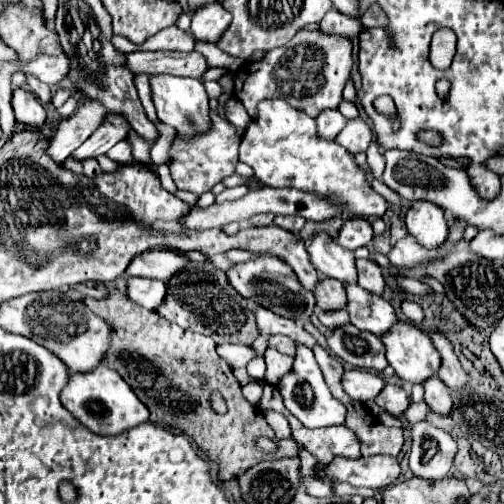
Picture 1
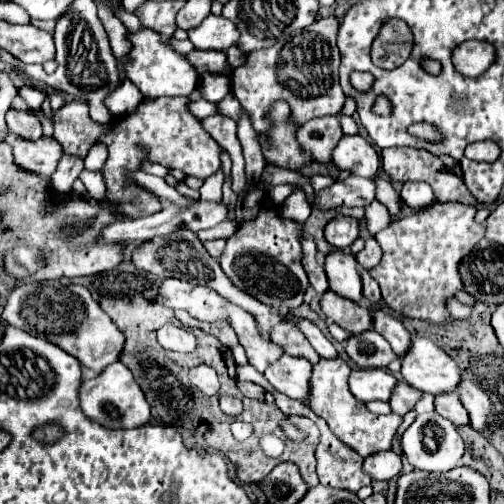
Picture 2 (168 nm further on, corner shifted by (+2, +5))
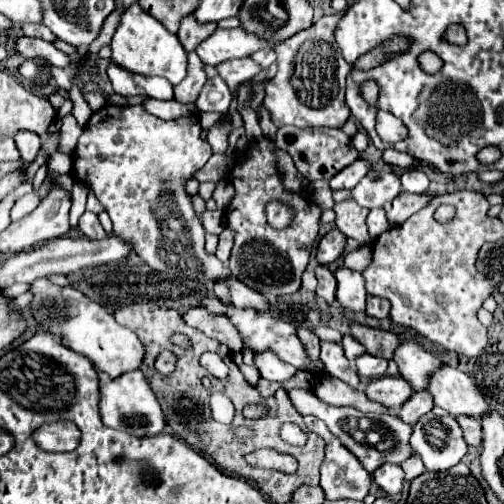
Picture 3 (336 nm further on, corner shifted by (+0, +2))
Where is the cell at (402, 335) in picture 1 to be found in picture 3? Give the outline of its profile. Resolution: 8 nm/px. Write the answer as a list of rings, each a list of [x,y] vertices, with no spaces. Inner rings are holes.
[[[442,365],[440,371],[432,375],[428,391],[434,397],[434,405],[446,409],[454,417],[466,415],[480,419],[490,411],[476,383],[466,373],[450,365]]]

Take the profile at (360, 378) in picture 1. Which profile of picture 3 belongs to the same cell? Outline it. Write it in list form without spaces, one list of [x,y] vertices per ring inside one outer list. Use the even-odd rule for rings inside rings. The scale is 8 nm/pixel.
[[[388,375],[380,377],[380,379],[372,379],[366,387],[368,399],[378,401],[384,407],[390,407],[390,409],[402,407],[410,399],[412,393],[414,393],[412,387],[404,379],[388,377]]]

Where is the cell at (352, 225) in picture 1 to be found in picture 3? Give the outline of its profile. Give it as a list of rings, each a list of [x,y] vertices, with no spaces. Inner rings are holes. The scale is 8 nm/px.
[[[334,227],[332,231],[328,231],[316,251],[316,261],[320,265],[330,265],[332,261],[336,261],[342,253],[344,253],[344,245],[346,245],[346,237]]]

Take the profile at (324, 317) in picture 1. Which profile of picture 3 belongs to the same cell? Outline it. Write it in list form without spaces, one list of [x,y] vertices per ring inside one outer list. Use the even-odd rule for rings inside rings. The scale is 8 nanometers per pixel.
[[[344,335],[344,341],[342,341],[342,347],[344,347],[344,351],[346,351],[346,357],[354,363],[360,355],[364,355],[366,351],[364,351],[364,347],[354,339],[354,337],[350,337],[350,335]]]

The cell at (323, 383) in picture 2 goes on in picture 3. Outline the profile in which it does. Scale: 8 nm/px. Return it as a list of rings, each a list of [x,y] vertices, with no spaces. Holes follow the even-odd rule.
[[[292,389],[290,401],[294,409],[300,415],[314,415],[322,419],[328,429],[342,441],[344,447],[348,447],[364,465],[368,473],[374,473],[380,465],[384,463],[396,463],[402,465],[414,451],[410,449],[410,435],[412,435],[412,425],[406,425],[400,417],[396,415],[376,415],[376,413],[362,413],[356,407],[334,407],[324,401],[320,401],[312,391],[304,389]]]

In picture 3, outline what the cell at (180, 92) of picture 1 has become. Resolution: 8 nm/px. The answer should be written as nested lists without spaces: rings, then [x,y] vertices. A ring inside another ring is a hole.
[[[132,3],[124,9],[120,23],[114,31],[110,49],[112,61],[132,73],[160,75],[166,77],[172,85],[178,85],[186,77],[186,51],[180,45],[178,37],[174,33],[168,33],[168,29],[158,19],[150,17],[138,3]]]

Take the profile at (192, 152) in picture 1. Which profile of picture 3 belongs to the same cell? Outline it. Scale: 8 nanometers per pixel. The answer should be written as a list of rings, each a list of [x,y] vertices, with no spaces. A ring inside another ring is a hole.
[[[106,105],[92,113],[78,139],[76,151],[72,153],[72,177],[94,191],[96,199],[106,207],[110,215],[114,235],[120,235],[124,241],[132,243],[134,251],[154,271],[172,273],[182,279],[202,281],[208,285],[216,279],[228,277],[230,269],[224,269],[216,255],[208,255],[204,251],[204,227],[192,209],[190,195],[184,189],[184,181],[188,181],[200,167],[204,167],[212,155],[210,145],[202,141],[200,133],[202,127],[198,115],[162,121],[156,115],[146,113],[140,105]]]

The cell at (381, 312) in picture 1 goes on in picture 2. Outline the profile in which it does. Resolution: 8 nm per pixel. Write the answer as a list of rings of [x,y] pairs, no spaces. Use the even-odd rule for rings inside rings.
[[[372,308],[372,314],[374,314],[374,330],[390,342],[396,356],[402,356],[410,346],[410,340],[412,340],[410,332],[402,326],[398,318],[384,312],[382,308]]]

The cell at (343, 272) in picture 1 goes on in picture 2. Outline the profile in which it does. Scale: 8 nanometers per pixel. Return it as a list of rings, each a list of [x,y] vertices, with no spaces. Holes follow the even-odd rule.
[[[334,250],[324,258],[324,270],[330,282],[330,290],[350,298],[354,302],[362,302],[362,282],[358,274],[358,262],[352,254],[344,250]]]

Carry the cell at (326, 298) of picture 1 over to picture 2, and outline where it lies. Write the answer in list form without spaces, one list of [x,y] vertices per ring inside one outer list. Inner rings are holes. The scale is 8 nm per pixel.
[[[326,290],[326,294],[322,294],[320,308],[328,320],[336,322],[344,330],[350,330],[352,334],[360,334],[372,328],[370,310],[358,302],[342,298],[340,294],[334,294],[334,290]]]

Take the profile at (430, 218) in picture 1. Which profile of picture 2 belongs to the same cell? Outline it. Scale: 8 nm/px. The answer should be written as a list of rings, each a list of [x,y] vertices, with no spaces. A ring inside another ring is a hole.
[[[408,182],[402,186],[402,200],[408,208],[422,210],[434,204],[434,192],[430,186],[426,186],[426,182]]]

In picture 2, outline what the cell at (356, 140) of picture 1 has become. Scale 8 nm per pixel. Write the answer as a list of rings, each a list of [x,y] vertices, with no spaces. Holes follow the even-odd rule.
[[[360,134],[344,136],[334,148],[332,160],[340,170],[348,168],[356,176],[362,176],[362,178],[374,178],[380,166],[380,158],[374,146]]]

